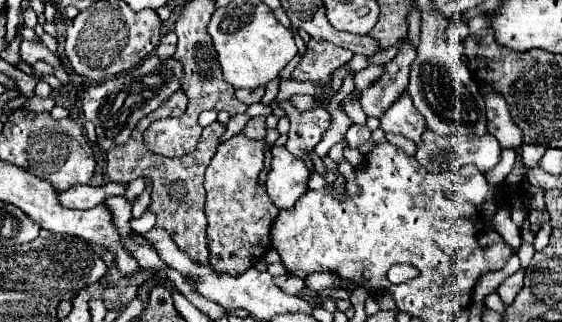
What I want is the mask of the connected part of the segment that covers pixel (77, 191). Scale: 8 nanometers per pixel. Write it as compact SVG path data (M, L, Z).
M110 182L102 188L92 188L92 186L72 186L70 190L64 190L58 194L58 202L64 208L74 208L74 210L90 210L98 204L104 202L104 196L112 196L112 194L124 194L126 192L126 184L120 182Z

